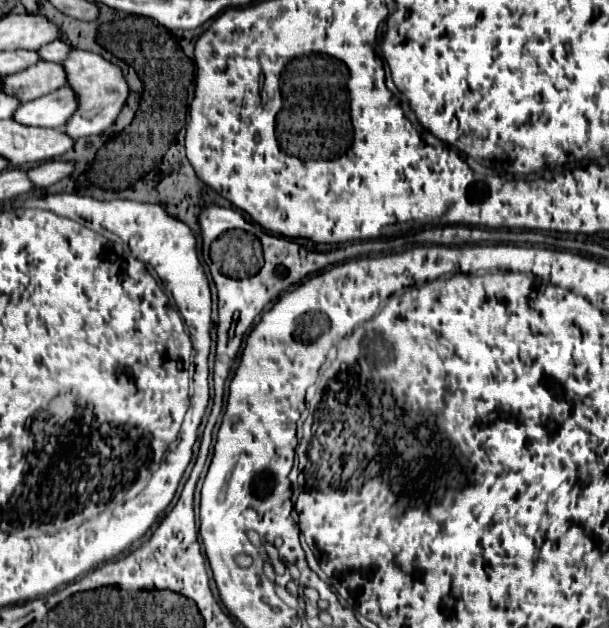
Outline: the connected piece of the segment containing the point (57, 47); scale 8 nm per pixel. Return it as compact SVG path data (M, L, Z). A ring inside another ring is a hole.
M54 40L54 42L48 42L44 48L40 48L38 56L44 62L64 62L68 52L70 52L68 44L64 44L62 40Z

